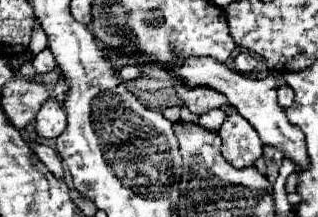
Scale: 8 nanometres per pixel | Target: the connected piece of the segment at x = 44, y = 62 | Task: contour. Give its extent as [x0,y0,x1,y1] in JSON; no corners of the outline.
[32,47,56,73]

